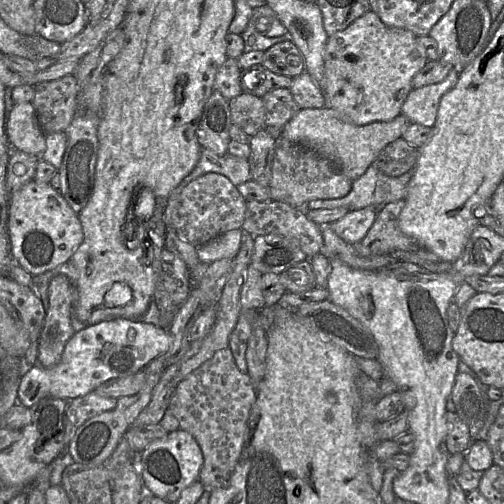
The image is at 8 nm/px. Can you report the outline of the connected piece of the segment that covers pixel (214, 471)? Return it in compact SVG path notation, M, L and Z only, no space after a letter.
M230 347L217 351L176 386L169 409L182 430L190 433L203 453L203 466L199 480L205 490L223 487L229 482L246 440L247 422L256 401L248 373L241 372Z

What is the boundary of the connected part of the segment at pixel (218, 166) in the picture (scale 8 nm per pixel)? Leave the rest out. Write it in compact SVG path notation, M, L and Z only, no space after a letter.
M202 148L196 166L178 187L184 189L192 180L210 172L226 176L236 187L252 179L249 159L236 157L230 153L218 155L210 149Z

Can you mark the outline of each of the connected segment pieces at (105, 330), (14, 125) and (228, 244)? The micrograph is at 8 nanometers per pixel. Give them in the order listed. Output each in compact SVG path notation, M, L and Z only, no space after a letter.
M115 318L112 320L105 320L105 321L95 323L93 325L89 325L75 332L74 335L68 340L68 342L66 343L65 349L63 351L61 360L57 365L55 365L52 368L41 368L38 365L27 367L28 371L23 374L20 384L19 384L19 388L18 388L18 392L17 392L18 403L20 403L21 405L27 408L30 408L34 404L38 403L41 399L46 398L46 397L60 398L63 400L70 401L77 397L84 396L94 391L98 386L100 386L102 383L108 380L111 380L113 378L129 376L129 375L137 373L138 371L143 370L143 368L147 364L151 363L156 357L168 351L171 344L172 344L172 337L171 337L169 330L163 329L160 326L156 326L152 323L141 321L139 319Z
M32 102L14 104L6 120L6 131L13 149L41 156L46 148L45 136Z
M242 228L225 232L208 243L196 246L197 255L201 262L212 264L214 261L234 259L240 249Z

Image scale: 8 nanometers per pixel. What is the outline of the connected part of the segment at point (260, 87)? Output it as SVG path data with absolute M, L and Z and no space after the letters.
M261 64L242 69L240 75L242 91L258 97L263 97L275 89L289 89L292 81L292 77L276 74Z

